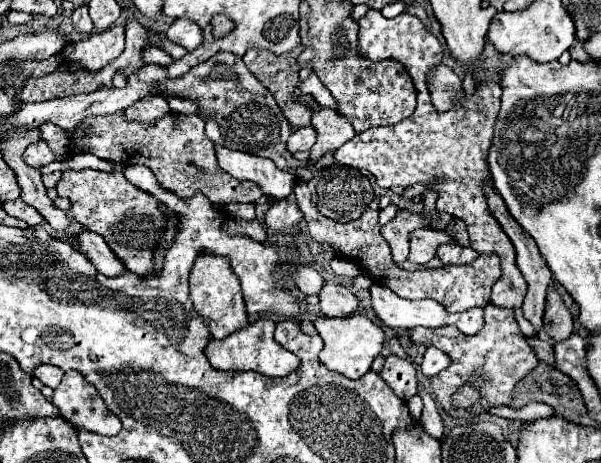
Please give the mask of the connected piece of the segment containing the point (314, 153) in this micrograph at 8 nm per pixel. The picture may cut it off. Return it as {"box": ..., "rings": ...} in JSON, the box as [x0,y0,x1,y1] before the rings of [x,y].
{"box":[299,109,355,181],"rings":[[[319,109],[311,117],[311,125],[317,131],[317,143],[311,147],[311,157],[299,167],[299,177],[309,181],[315,173],[315,163],[319,163],[327,153],[337,151],[343,143],[355,137],[353,125],[347,117],[339,115],[333,109]]]}

